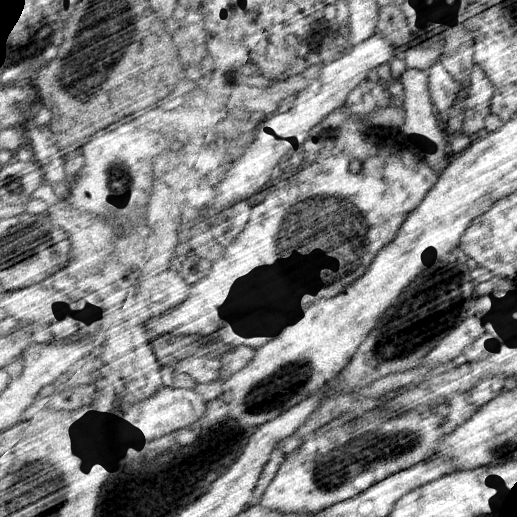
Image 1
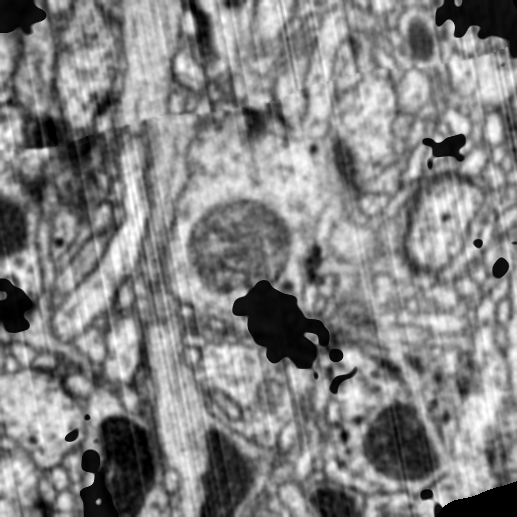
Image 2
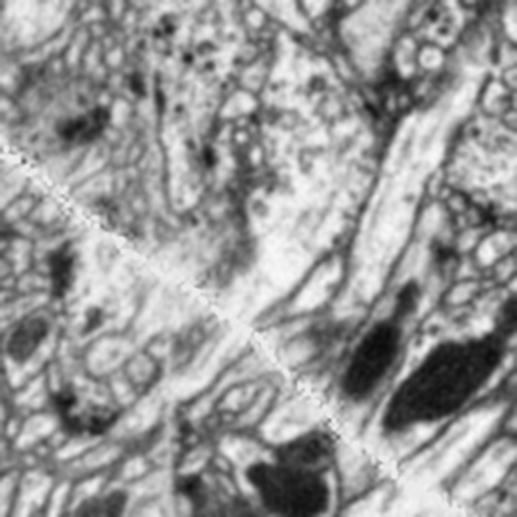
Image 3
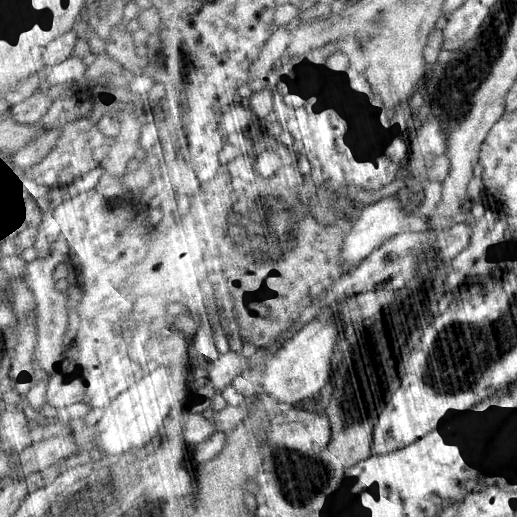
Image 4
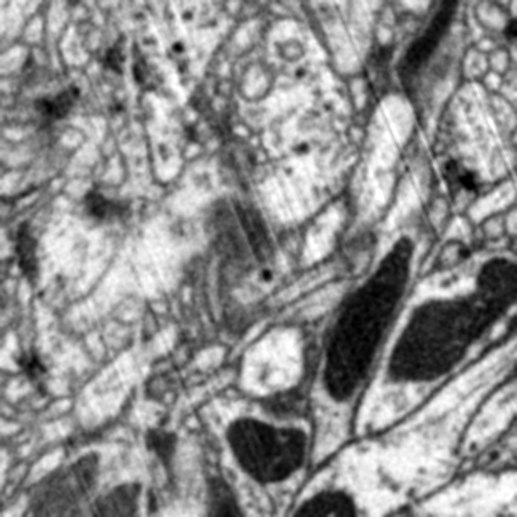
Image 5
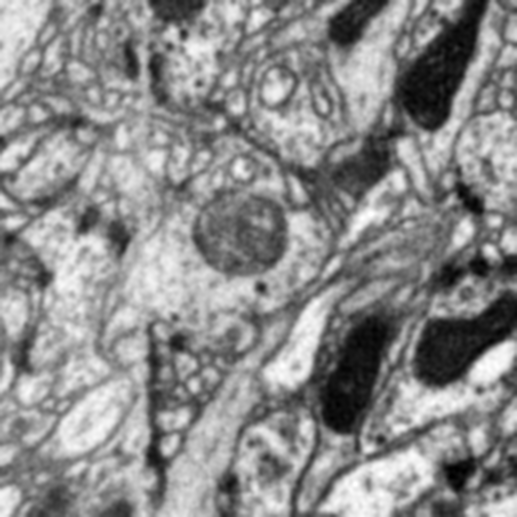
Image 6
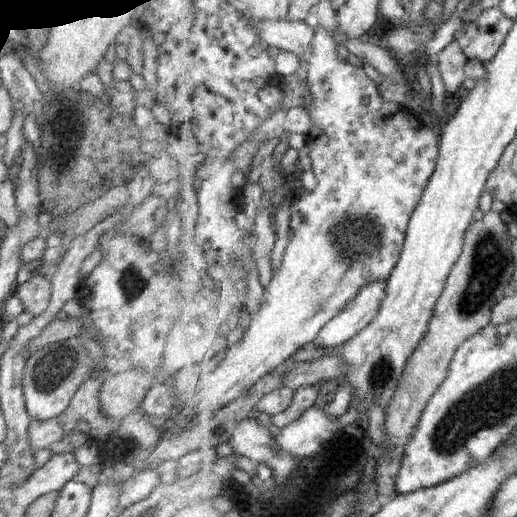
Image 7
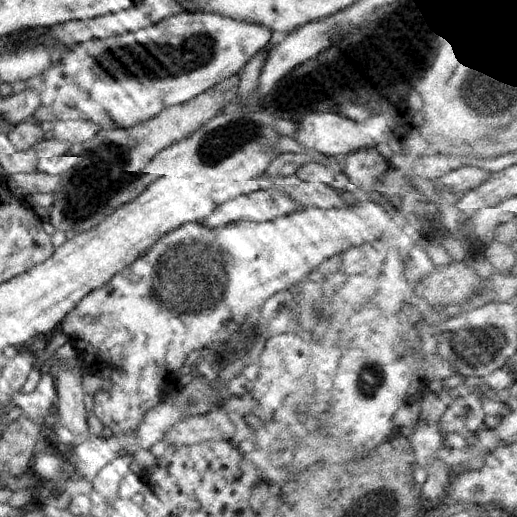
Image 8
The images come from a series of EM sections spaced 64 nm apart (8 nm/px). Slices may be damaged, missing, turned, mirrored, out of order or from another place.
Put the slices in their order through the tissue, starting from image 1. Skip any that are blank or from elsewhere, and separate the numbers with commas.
1, 8, 7, 3, 5, 4, 6, 2

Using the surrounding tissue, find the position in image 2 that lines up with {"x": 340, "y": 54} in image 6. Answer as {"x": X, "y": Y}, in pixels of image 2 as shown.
{"x": 225, "y": 450}

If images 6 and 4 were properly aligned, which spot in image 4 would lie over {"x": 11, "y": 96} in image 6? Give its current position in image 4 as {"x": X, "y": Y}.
{"x": 40, "y": 82}

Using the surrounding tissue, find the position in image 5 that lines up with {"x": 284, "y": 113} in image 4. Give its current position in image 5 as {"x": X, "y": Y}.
{"x": 243, "y": 105}

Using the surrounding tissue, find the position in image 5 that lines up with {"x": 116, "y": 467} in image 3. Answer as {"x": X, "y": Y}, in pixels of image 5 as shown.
{"x": 89, "y": 431}

